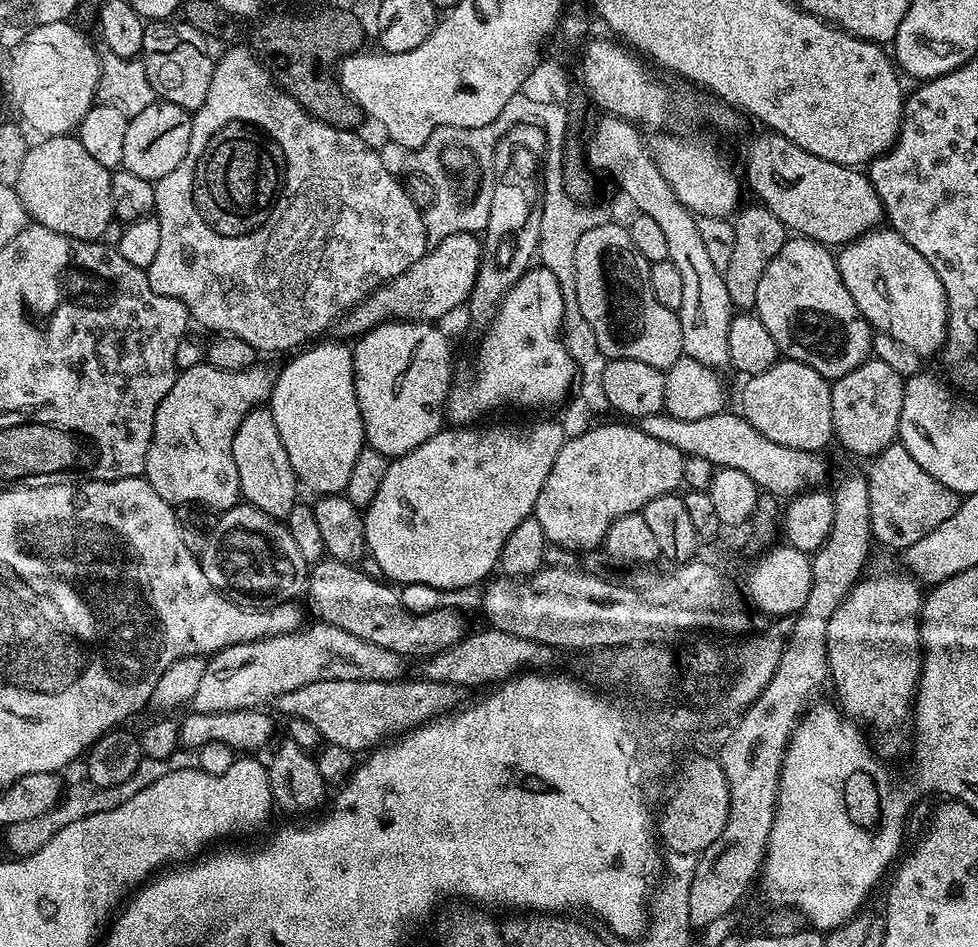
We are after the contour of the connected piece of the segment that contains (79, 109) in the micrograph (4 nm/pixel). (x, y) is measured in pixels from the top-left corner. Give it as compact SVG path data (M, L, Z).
M69 21L42 25L11 56L10 94L25 122L44 138L75 131L95 105L101 72L101 55L85 34Z

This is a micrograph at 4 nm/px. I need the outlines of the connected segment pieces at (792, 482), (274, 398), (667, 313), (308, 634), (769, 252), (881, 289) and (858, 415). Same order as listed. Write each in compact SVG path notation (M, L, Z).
M725 410L718 414L710 414L710 418L694 418L694 422L686 422L682 418L669 416L662 411L657 416L647 416L638 422L639 428L652 438L658 438L658 442L667 442L669 446L674 446L674 450L683 452L685 456L697 456L706 458L716 468L733 468L742 470L742 474L749 478L760 489L761 493L773 498L791 498L800 495L801 492L815 489L828 476L828 464L823 460L820 452L807 452L806 450L794 450L790 446L782 446L778 442L770 442L766 434L758 434L750 422L740 415L736 410Z
M315 344L297 351L291 357L293 360L278 372L272 386L270 407L274 426L278 426L278 438L282 438L282 446L286 446L286 458L290 458L297 481L315 494L334 496L343 493L346 482L350 482L350 470L354 470L358 454L366 447L364 423L354 386L352 348L344 344Z
M601 222L578 238L574 278L582 318L590 322L590 330L594 330L594 338L598 338L598 346L608 360L646 362L646 366L666 370L684 355L680 317L654 298L648 260L634 250L623 223Z
M312 622L298 632L267 636L254 642L242 642L215 653L208 660L206 674L194 693L190 708L193 712L214 714L243 708L260 708L264 703L298 686L323 680L342 682L394 682L405 679L405 657L374 646L358 634L350 634L338 626Z
M741 207L735 213L732 225L734 226L734 250L730 257L730 266L723 268L726 294L730 294L733 309L752 310L756 307L758 298L758 282L762 282L762 274L766 274L766 266L782 250L782 246L790 238L790 233L784 223L770 211L769 208Z
M873 230L843 245L836 256L850 298L873 329L885 332L916 356L932 356L941 351L948 336L946 290L934 274L934 266L891 230Z
M869 358L859 364L850 374L831 381L832 435L835 443L841 444L856 456L877 456L886 446L897 443L899 419L902 415L902 398L905 377L892 364Z

